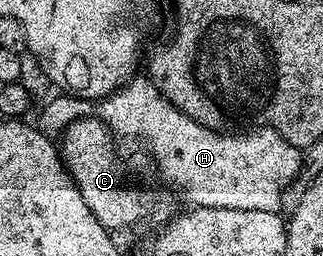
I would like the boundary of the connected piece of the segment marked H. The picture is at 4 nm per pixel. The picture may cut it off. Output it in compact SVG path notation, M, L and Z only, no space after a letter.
M137 75L125 82L120 89L107 97L94 102L84 101L72 95L57 95L41 109L35 118L35 124L46 135L61 135L73 121L81 118L97 118L109 127L114 134L125 137L138 137L149 148L148 156L155 162L156 168L174 185L174 190L182 189L190 197L194 206L227 207L239 211L274 211L281 204L285 188L298 180L303 169L302 150L296 149L283 135L268 127L253 127L250 133L241 131L218 131L201 125L195 119L183 115L157 88L152 81Z

